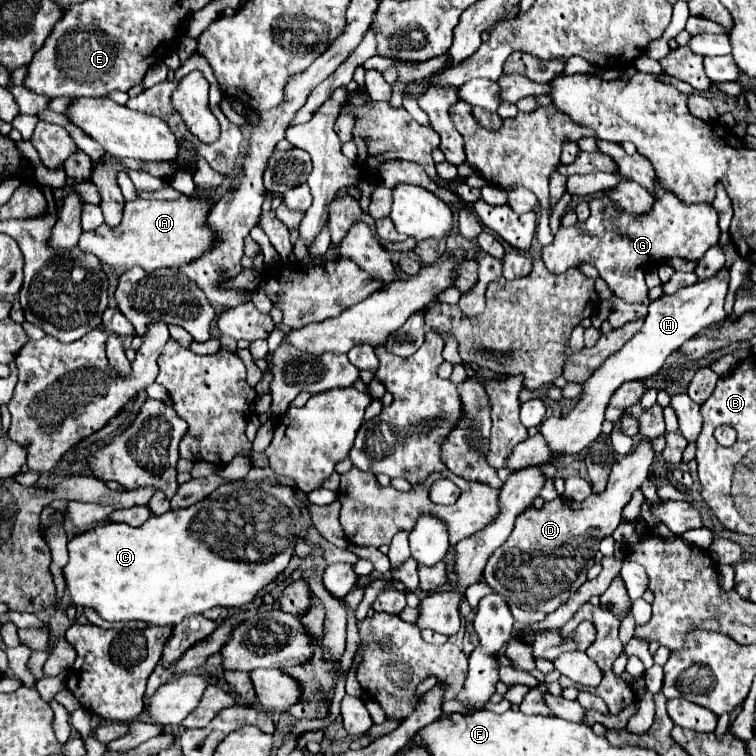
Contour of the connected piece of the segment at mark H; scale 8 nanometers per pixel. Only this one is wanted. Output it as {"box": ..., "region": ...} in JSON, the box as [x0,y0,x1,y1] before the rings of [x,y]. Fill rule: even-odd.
{"box":[540,278,728,456],"region":[[[708,278],[694,286],[680,288],[676,294],[670,296],[664,294],[662,298],[654,300],[648,310],[646,326],[642,326],[634,338],[630,338],[616,354],[610,356],[610,360],[606,360],[600,368],[592,372],[592,376],[584,382],[582,396],[574,406],[574,410],[564,418],[556,420],[554,416],[550,416],[542,422],[540,434],[548,440],[550,448],[560,456],[582,452],[584,448],[588,448],[602,434],[600,426],[604,422],[604,410],[612,394],[624,382],[654,376],[664,366],[666,358],[684,344],[684,340],[726,318],[722,308],[726,290],[728,290],[728,282],[722,282],[718,278]]]}

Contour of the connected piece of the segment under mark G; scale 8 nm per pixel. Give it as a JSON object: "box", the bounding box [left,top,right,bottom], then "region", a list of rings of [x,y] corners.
{"box":[542,190,720,304],"region":[[[660,190],[656,192],[654,212],[650,216],[642,216],[642,220],[634,220],[634,216],[618,216],[608,196],[594,198],[590,202],[590,218],[576,226],[560,224],[554,242],[542,248],[544,266],[562,274],[572,266],[590,264],[600,272],[600,278],[610,286],[610,290],[628,304],[650,304],[648,294],[644,294],[646,282],[644,272],[668,258],[684,258],[684,260],[700,260],[704,252],[718,244],[720,228],[718,214],[710,204],[682,204],[672,192]]]}

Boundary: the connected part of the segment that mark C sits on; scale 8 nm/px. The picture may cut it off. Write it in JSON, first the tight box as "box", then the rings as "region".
{"box":[64,480,304,626],"region":[[[236,480],[236,482],[222,484],[210,496],[206,496],[206,500],[200,500],[200,502],[188,506],[188,508],[170,510],[170,512],[166,512],[162,516],[150,516],[138,528],[132,528],[128,524],[110,524],[110,522],[106,524],[106,522],[102,522],[94,530],[88,530],[84,534],[74,536],[68,542],[70,562],[64,568],[64,580],[66,580],[66,586],[68,586],[68,592],[72,596],[74,606],[92,606],[108,622],[142,620],[142,622],[154,624],[154,626],[174,626],[174,624],[180,624],[186,616],[202,614],[204,610],[210,610],[210,608],[216,608],[216,606],[232,608],[232,606],[250,604],[264,586],[274,582],[284,572],[284,568],[288,566],[288,562],[290,562],[290,558],[294,554],[294,546],[298,544],[298,538],[300,538],[302,530],[304,530],[304,524],[302,524],[302,516],[300,516],[300,506],[294,502],[294,492],[292,492],[290,486],[270,484],[266,480],[256,480],[256,482]]]}

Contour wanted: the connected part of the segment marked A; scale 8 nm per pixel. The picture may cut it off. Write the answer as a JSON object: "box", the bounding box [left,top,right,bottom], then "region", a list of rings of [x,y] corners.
{"box":[80,196,216,272],"region":[[[186,196],[176,200],[132,200],[126,202],[126,212],[118,228],[102,228],[82,232],[80,248],[96,254],[102,262],[116,268],[142,266],[146,272],[156,268],[178,268],[208,254],[216,244],[214,230],[206,224],[214,206],[214,196]]]}

